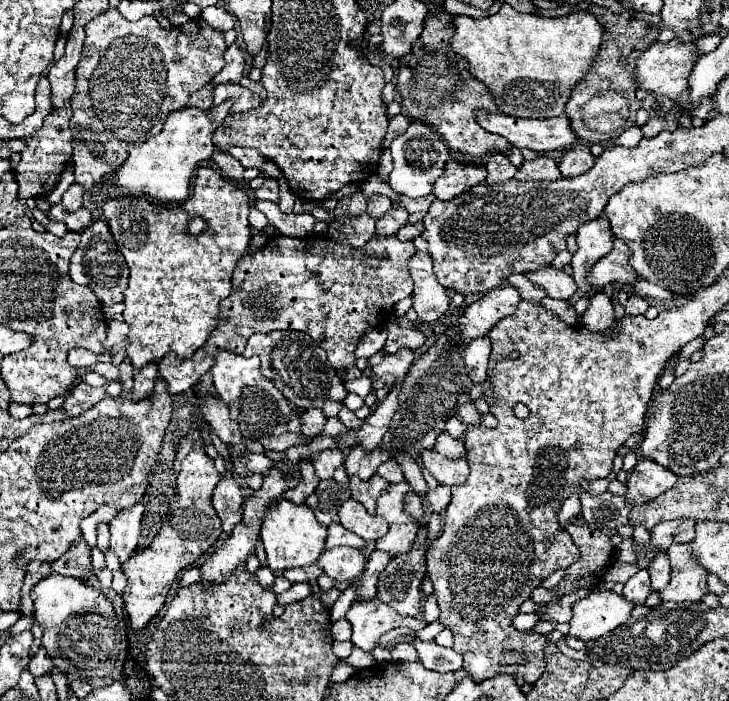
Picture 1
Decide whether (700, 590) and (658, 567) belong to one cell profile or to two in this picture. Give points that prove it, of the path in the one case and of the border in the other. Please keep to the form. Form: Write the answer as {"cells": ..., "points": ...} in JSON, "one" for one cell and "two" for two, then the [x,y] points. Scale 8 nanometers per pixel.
{"cells":"two","points":[[658,592],[664,589],[664,587],[666,587],[670,580],[671,567],[666,552]]}

